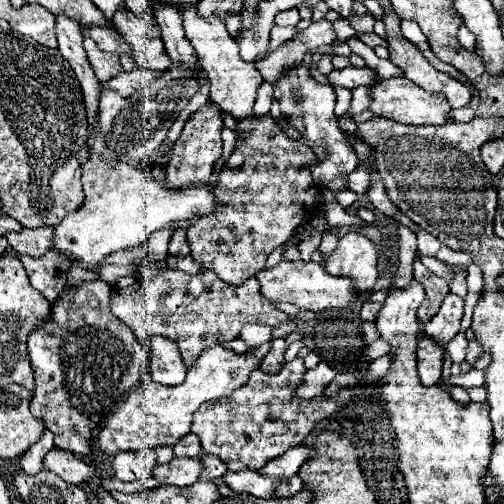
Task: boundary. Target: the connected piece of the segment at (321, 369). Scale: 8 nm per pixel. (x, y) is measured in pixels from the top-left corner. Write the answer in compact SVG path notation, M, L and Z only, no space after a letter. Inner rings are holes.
M320 363L314 369L308 369L308 375L304 375L300 387L296 389L296 397L298 399L314 399L320 397L324 393L324 387L328 387L337 375L334 370L327 363Z

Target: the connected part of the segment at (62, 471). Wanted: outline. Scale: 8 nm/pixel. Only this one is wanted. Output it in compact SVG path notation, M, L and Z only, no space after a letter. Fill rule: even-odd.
M50 449L44 459L44 469L54 471L62 481L70 483L70 485L82 485L86 481L92 479L94 475L94 467L86 465L80 457L76 457L70 451L64 449Z

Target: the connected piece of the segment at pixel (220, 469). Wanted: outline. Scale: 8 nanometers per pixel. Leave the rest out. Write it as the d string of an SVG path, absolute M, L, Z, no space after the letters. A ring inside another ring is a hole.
M206 455L204 457L204 471L200 475L202 481L212 481L212 479L218 479L226 473L226 465L216 457L216 455Z

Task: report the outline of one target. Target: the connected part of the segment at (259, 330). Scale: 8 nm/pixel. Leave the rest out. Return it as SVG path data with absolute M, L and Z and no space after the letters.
M244 325L240 329L240 339L246 343L248 349L262 347L272 339L272 327L268 325Z

